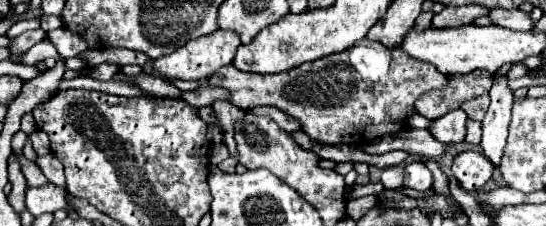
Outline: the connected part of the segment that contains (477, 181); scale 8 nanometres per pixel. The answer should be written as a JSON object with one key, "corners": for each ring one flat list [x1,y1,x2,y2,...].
{"corners":[[477,150,461,152,453,160,453,176,459,180,461,188,465,190,479,190,485,182,491,180,493,164]]}

